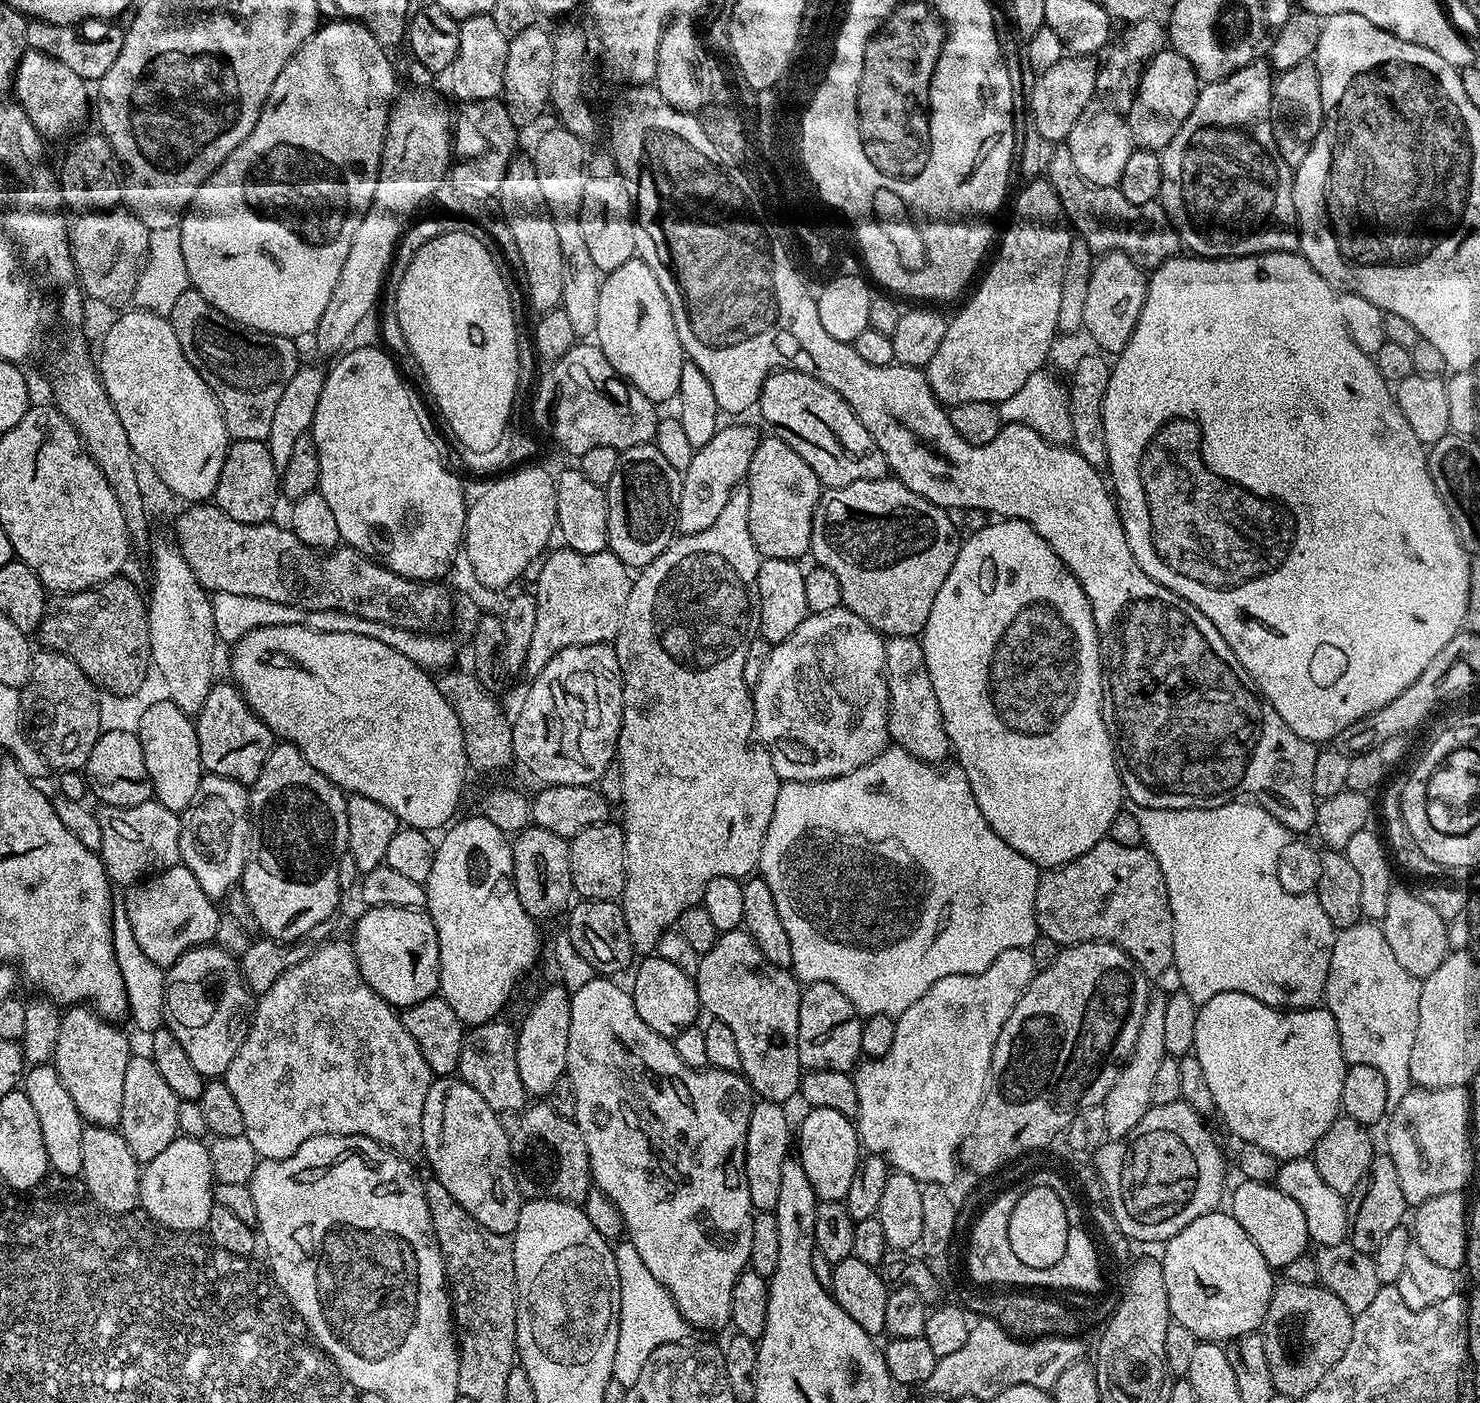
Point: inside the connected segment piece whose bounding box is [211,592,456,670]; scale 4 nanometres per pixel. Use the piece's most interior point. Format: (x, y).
(234, 614)

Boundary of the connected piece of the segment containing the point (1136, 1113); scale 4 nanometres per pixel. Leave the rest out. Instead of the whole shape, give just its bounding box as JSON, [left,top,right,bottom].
[1102,995,1168,1138]

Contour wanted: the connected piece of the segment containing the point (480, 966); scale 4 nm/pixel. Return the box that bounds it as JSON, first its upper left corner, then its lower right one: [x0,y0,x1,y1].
[426,814,540,1026]

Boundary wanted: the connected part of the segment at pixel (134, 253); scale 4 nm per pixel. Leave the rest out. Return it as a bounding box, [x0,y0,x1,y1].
[68,210,148,304]

